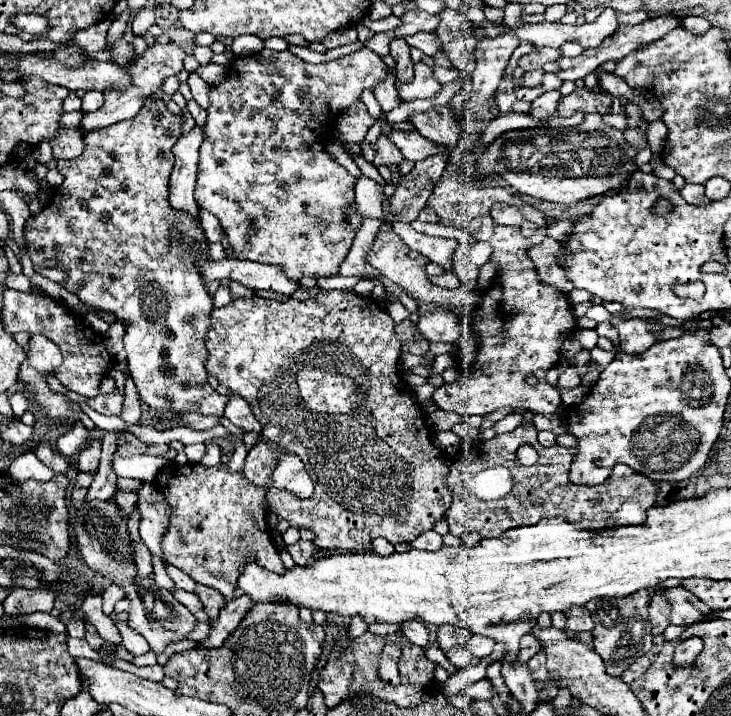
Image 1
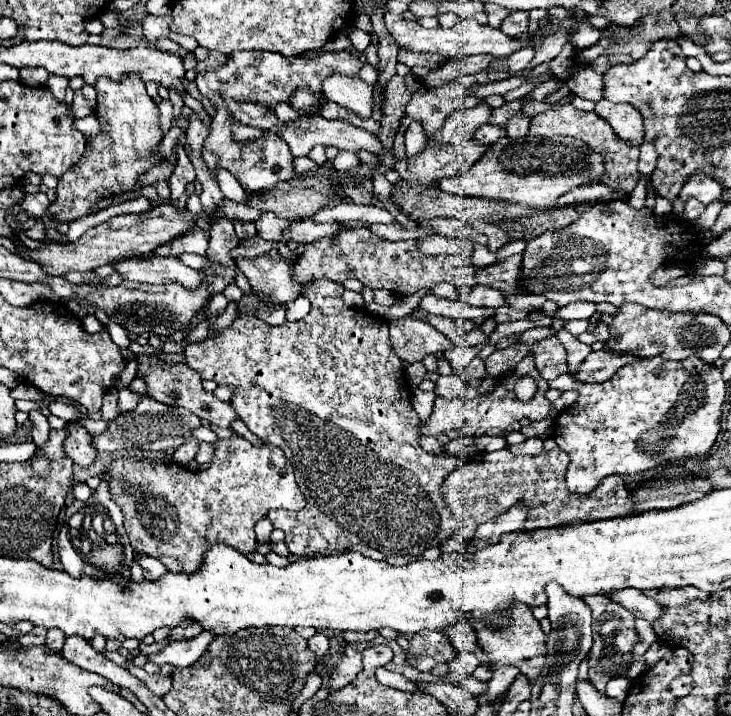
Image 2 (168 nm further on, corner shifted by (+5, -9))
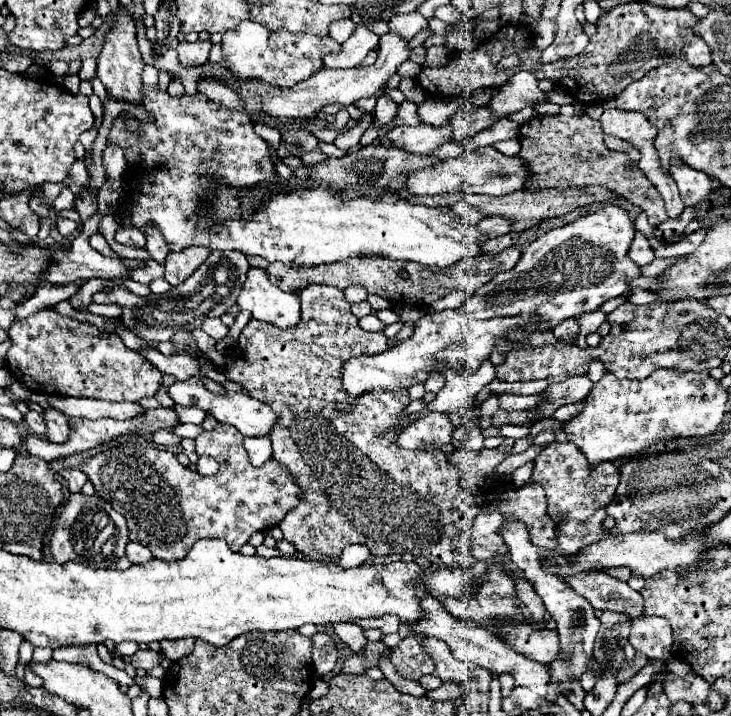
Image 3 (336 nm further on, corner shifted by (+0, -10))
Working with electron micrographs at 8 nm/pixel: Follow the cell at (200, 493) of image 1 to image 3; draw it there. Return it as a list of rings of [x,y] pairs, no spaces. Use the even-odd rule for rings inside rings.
[[[218,425],[216,431],[204,431],[196,437],[196,451],[198,455],[210,455],[220,463],[220,469],[216,475],[200,475],[196,471],[188,471],[188,467],[182,467],[176,459],[176,455],[168,449],[160,449],[154,445],[118,445],[104,453],[98,453],[90,459],[86,459],[80,469],[88,475],[88,479],[96,487],[96,495],[112,503],[114,509],[118,509],[130,529],[130,539],[138,541],[154,553],[156,559],[174,563],[178,559],[184,559],[190,551],[190,547],[204,537],[220,537],[228,543],[232,551],[240,551],[242,545],[248,543],[248,539],[258,531],[268,531],[276,527],[284,515],[294,509],[302,499],[302,489],[278,463],[276,459],[268,459],[262,467],[250,465],[250,459],[246,455],[246,449],[242,445],[242,433],[234,431],[234,427]]]

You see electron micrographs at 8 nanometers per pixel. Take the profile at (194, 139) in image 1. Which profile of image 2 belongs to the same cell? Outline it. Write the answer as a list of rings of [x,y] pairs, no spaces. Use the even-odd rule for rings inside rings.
[[[197,228],[191,234],[185,234],[181,238],[175,238],[173,242],[169,242],[165,246],[159,246],[155,250],[155,254],[157,256],[163,256],[163,258],[169,258],[169,256],[177,258],[177,256],[181,256],[185,252],[203,256],[207,252],[207,232],[203,232],[203,230]]]

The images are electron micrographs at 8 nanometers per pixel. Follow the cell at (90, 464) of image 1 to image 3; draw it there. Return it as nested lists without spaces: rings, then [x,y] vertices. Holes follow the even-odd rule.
[[[46,409],[46,425],[48,425],[48,439],[52,443],[66,443],[70,437],[70,417],[58,409]]]

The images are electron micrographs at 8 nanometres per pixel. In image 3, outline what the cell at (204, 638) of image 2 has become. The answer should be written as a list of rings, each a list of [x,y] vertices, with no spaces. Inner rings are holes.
[[[146,649],[146,651],[138,651],[138,653],[134,653],[132,657],[124,657],[126,661],[130,661],[136,669],[150,669],[150,667],[156,667],[162,659],[164,659],[164,653],[162,651],[150,651],[150,649]]]

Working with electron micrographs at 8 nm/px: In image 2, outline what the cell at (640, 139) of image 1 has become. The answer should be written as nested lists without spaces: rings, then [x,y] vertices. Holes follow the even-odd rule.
[[[565,104],[557,110],[547,110],[543,114],[537,114],[529,126],[529,136],[533,138],[549,138],[549,136],[573,136],[583,140],[593,152],[603,154],[605,160],[605,172],[601,174],[601,178],[597,178],[597,182],[587,182],[587,184],[603,184],[607,188],[617,188],[621,192],[621,196],[627,196],[637,180],[639,180],[639,172],[637,172],[637,160],[639,160],[639,148],[633,148],[631,144],[615,138],[611,126],[607,122],[603,122],[595,112],[583,112],[583,110],[573,110],[573,106],[565,108]]]

